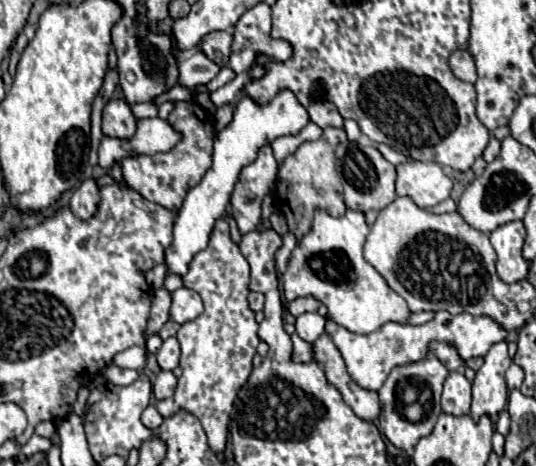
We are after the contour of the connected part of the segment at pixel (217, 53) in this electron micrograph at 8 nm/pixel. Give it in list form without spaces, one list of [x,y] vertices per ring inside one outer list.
[[[220,30],[220,32],[212,32],[204,36],[202,42],[198,44],[198,50],[204,52],[212,62],[226,66],[230,56],[230,44],[232,44],[232,34]]]

